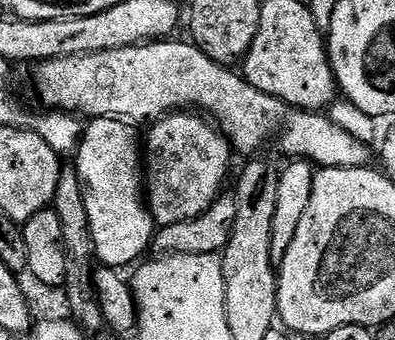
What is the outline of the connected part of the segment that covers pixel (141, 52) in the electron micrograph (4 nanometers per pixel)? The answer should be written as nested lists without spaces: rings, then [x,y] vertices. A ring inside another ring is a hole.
[[[160,39],[142,45],[130,45],[124,49],[97,51],[38,62],[34,66],[35,93],[47,104],[44,106],[51,111],[82,115],[87,119],[117,117],[136,126],[143,124],[146,126],[148,123],[160,121],[169,113],[204,111],[213,118],[219,132],[231,142],[232,150],[236,154],[258,154],[255,152],[279,128],[283,129],[279,145],[288,153],[286,155],[288,158],[306,159],[312,165],[324,169],[362,169],[372,164],[372,146],[349,135],[349,131],[337,127],[337,123],[333,123],[330,116],[319,111],[292,109],[284,101],[278,101],[273,95],[265,95],[265,91],[257,91],[257,87],[253,87],[243,78],[242,72],[225,65],[218,65],[216,61],[209,59],[209,55],[205,55],[205,51],[201,51],[190,40],[175,40]]]

